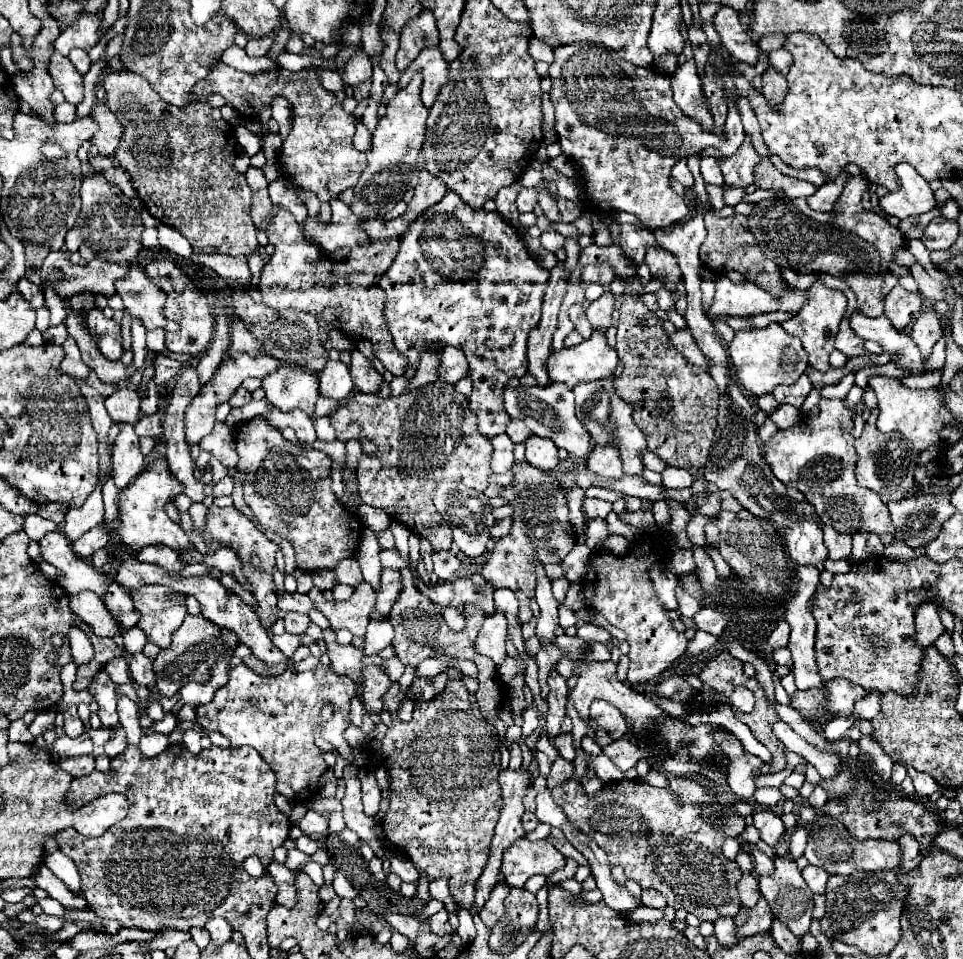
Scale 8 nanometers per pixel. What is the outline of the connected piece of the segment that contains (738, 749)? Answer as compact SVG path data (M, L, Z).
M714 734L722 750L730 756L728 786L740 800L750 800L756 790L756 778L762 776L760 768L764 762L758 756L746 754L744 746L732 734Z

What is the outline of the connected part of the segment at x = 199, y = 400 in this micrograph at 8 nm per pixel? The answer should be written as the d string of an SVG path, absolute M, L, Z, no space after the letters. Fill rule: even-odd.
M226 306L230 316L228 316L228 326L230 326L230 346L228 346L228 352L226 352L226 360L220 362L220 366L216 368L214 376L202 386L202 390L194 396L194 400L190 402L190 406L186 408L186 414L184 414L184 432L186 432L186 444L188 446L194 446L198 444L206 434L212 432L212 426L216 422L214 414L216 414L216 406L220 402L226 402L230 398L230 394L234 394L234 390L242 384L242 380L246 378L266 378L270 372L274 372L276 368L284 366L284 362L276 360L276 358L270 358L264 354L262 350L262 344L248 332L246 324L242 322L242 318L238 318L232 310L232 306Z

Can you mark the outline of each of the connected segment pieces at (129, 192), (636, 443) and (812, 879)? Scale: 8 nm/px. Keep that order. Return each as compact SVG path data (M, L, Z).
M114 168L114 170L108 170L104 176L106 176L106 180L110 180L110 182L118 184L118 186L122 188L122 192L124 192L128 198L136 196L136 192L134 192L134 186L132 186L132 182L130 182L130 176L126 174L126 170L122 170L122 168Z
M598 380L598 382L590 382L590 384L582 384L574 388L574 396L576 396L576 414L578 420L590 430L594 442L612 442L618 444L618 448L622 450L622 462L624 462L624 474L636 476L642 472L644 464L640 460L640 452L646 448L646 440L642 430L634 424L632 420L632 410L630 404L626 404L612 386L612 380Z
M808 864L808 866L802 870L802 876L804 876L808 888L810 888L814 894L824 894L826 880L828 880L828 872L826 872L826 870Z

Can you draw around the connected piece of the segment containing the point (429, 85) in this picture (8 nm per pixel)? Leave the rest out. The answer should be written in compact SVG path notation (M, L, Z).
M438 46L424 48L420 52L420 56L410 64L410 68L406 72L402 72L402 78L400 78L400 84L398 84L400 88L410 82L410 76L414 74L414 70L422 70L422 74L424 74L422 102L430 108L434 104L440 88L448 84L448 78L450 78L448 62L442 56L442 50Z

